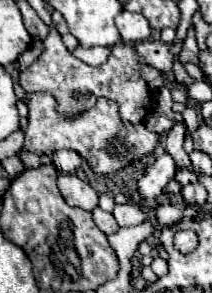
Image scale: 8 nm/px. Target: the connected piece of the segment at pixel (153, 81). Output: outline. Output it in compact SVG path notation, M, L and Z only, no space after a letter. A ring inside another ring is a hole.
M51 28L47 40L43 42L43 54L27 68L19 74L19 84L25 92L45 92L51 94L57 102L57 112L61 116L67 118L75 118L79 116L79 112L87 112L91 110L97 100L101 96L109 98L111 102L115 102L119 106L119 114L121 120L131 122L131 124L139 124L147 118L147 114L153 110L153 100L155 100L155 90L165 86L165 76L151 68L145 66L131 44L115 44L111 48L111 56L105 64L101 66L89 66L81 60L77 60L61 42L61 38L57 36L57 30Z

